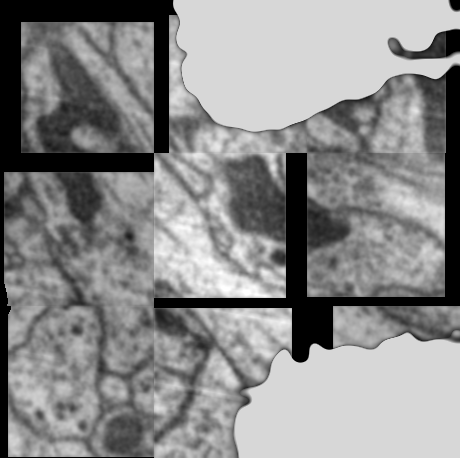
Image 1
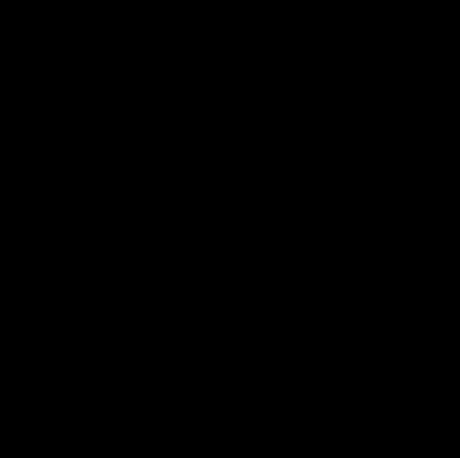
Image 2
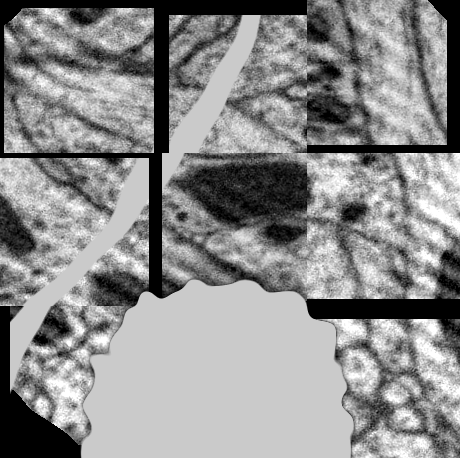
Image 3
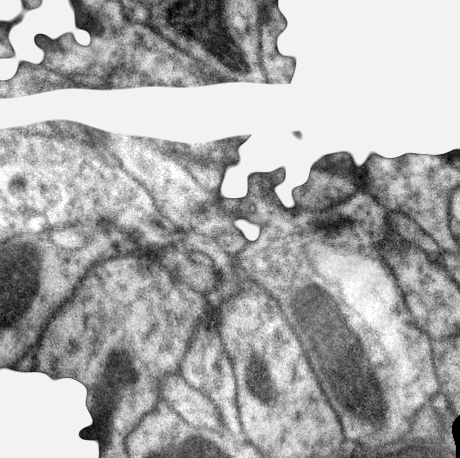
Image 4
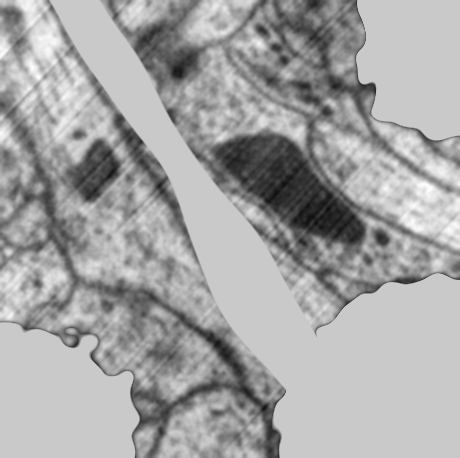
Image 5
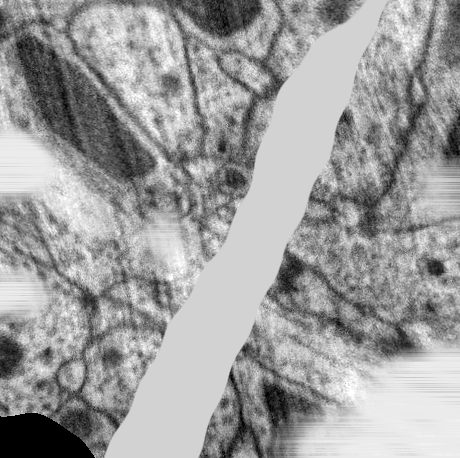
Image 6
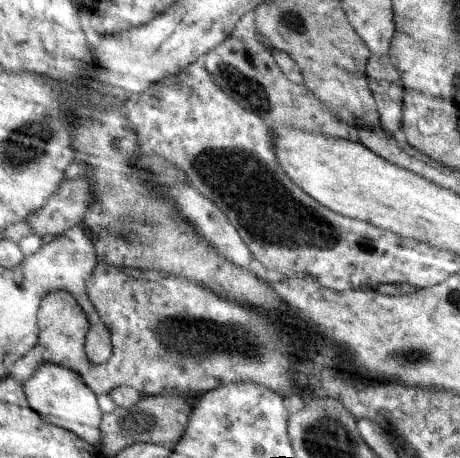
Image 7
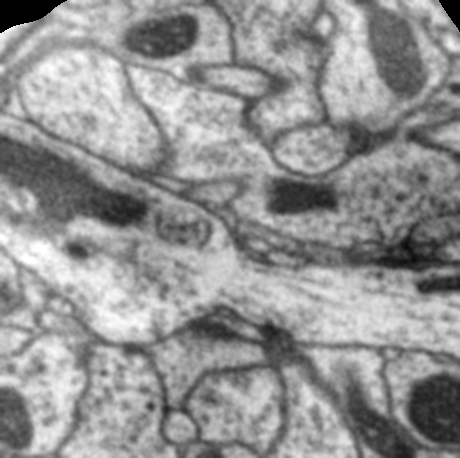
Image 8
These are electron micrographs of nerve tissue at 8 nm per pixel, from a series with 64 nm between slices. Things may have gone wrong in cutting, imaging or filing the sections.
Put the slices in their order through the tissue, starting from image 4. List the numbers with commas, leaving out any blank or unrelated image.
4, 6, 8, 1, 5, 7, 3

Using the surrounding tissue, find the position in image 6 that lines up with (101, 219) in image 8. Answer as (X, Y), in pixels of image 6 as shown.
(89, 150)

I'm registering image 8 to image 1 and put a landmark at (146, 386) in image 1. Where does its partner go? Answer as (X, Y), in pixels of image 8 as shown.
(214, 412)

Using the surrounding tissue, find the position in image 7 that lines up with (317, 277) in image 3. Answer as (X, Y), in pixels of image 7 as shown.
(148, 219)

